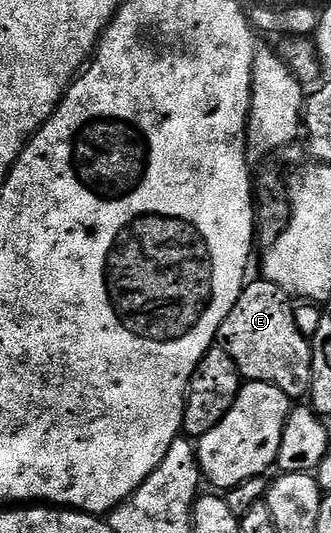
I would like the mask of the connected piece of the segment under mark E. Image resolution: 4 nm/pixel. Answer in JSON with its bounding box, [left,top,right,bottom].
[217,280,311,399]

